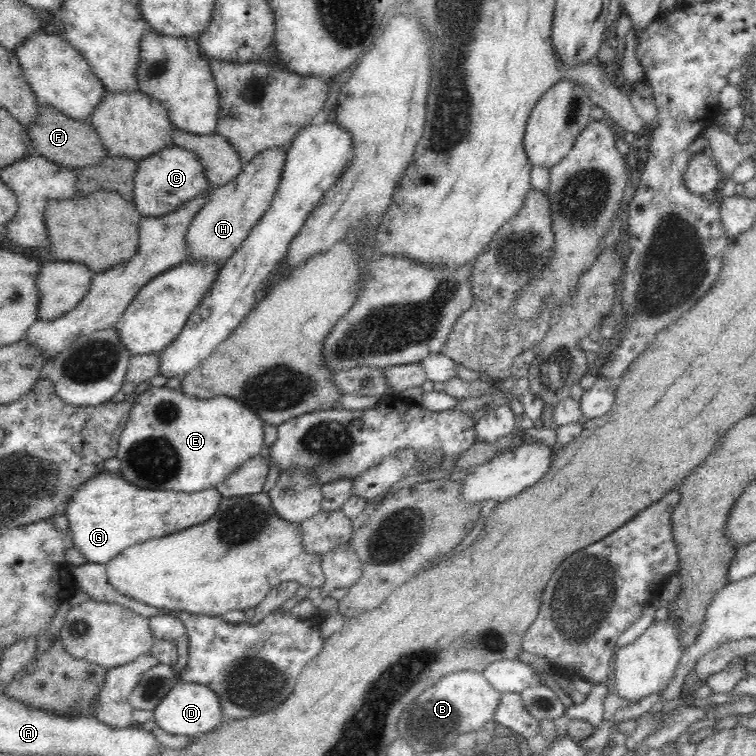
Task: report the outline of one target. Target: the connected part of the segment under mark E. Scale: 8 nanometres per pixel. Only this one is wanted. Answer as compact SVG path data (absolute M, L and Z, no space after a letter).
M164 385L159 388L149 386L136 397L126 418L126 426L118 438L115 456L120 460L118 473L140 488L186 493L215 488L242 463L258 455L263 446L264 423L250 408L228 396L197 400L185 396L178 388L170 390Z

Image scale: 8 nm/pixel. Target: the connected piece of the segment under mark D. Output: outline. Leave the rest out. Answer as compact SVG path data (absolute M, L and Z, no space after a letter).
M180 680L160 700L160 704L154 708L153 712L154 720L152 724L160 726L164 732L188 735L192 738L210 732L224 721L218 697L210 687Z

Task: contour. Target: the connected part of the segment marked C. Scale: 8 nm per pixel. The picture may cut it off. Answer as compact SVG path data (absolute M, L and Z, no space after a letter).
M174 144L137 161L133 204L142 217L164 216L202 196L210 186L198 157L193 152Z

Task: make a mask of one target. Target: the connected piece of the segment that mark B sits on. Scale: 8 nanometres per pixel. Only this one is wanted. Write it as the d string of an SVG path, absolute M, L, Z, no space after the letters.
M479 672L446 674L434 686L426 688L422 696L416 698L416 702L404 708L402 718L396 724L398 734L410 744L415 753L429 753L452 747L457 734L476 730L484 726L485 722L493 720L500 694Z

